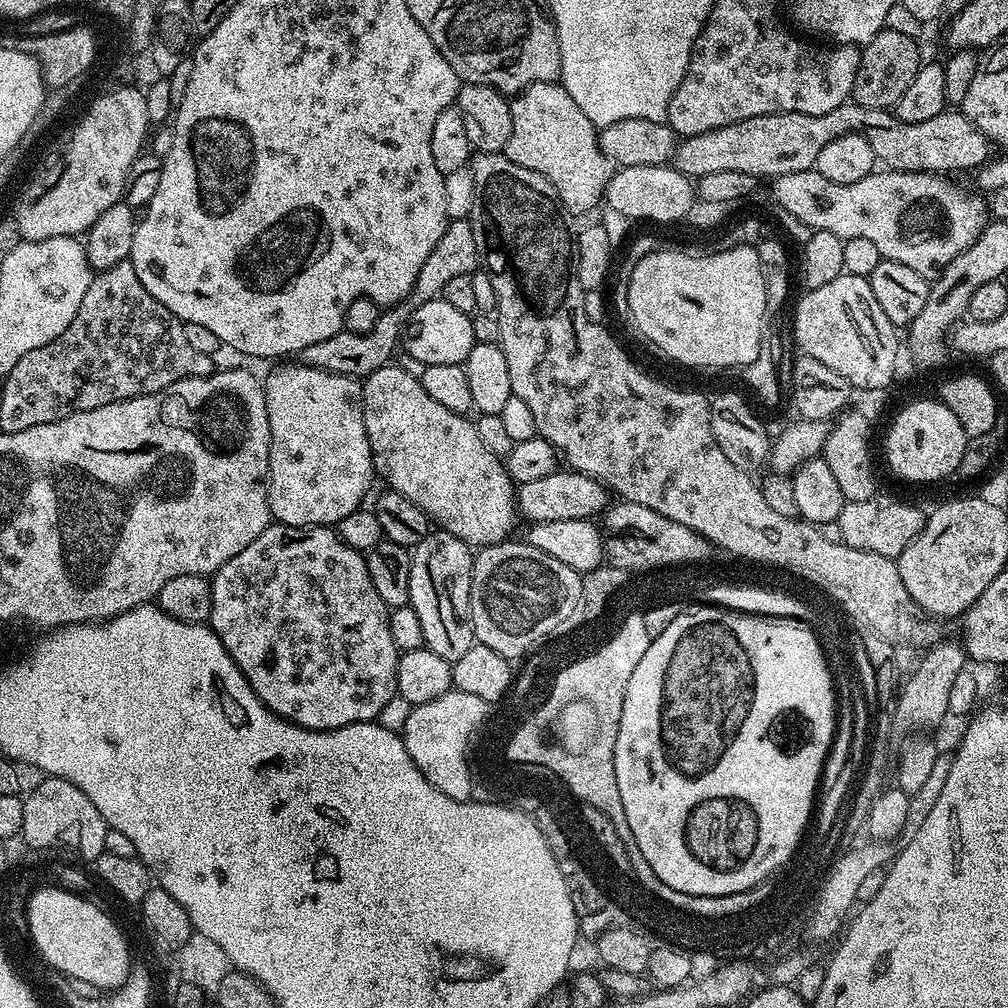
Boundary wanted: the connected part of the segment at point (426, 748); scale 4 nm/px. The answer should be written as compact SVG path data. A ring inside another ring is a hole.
M455 690L434 698L434 702L415 705L403 730L404 745L418 770L435 788L455 800L468 800L468 773L465 772L464 744L473 725L480 720L480 700L474 694Z

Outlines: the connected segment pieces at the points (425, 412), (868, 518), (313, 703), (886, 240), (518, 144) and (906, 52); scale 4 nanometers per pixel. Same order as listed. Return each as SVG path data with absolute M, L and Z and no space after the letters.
M390 362L374 374L363 377L364 421L372 451L372 466L377 477L385 480L391 491L402 494L428 515L433 525L454 534L473 549L485 548L488 544L501 544L509 539L516 528L517 485L508 476L505 461L486 450L482 438L478 438L475 423L468 416L454 414L446 406L434 402L422 386L419 375L404 368L395 368Z
M877 494L866 498L866 502L845 503L836 521L838 526L842 526L844 543L854 546L854 550L866 550L870 554L899 558L902 550L906 550L906 546L910 546L910 542L914 542L917 534L924 529L925 519L925 509L920 509L918 505Z
M279 522L269 523L268 528L262 530L262 534L258 534L258 538L254 538L254 542L250 542L250 546L246 546L246 550L242 550L239 554L234 554L234 558L230 558L230 562L223 564L211 577L211 581L212 609L210 610L210 618L207 623L210 625L213 634L222 642L222 646L226 646L230 658L234 658L238 670L242 670L246 682L250 682L254 694L258 694L260 701L274 714L278 714L284 720L289 720L291 724L297 724L315 732L325 732L326 730L341 728L342 726L350 726L351 724L367 724L375 721L380 715L382 706L386 706L386 702L390 702L390 698L398 695L396 691L396 675L398 674L398 662L400 661L401 652L394 646L394 637L390 632L390 618L388 617L390 609L386 606L386 602L382 602L382 597L379 596L378 590L374 590L374 582L370 582L370 570L368 569L365 553L346 546L344 539L340 537L339 531L335 527L313 526L311 528L299 528L298 526L290 526L289 524L281 524Z
M814 170L807 172L799 172L798 174L782 174L775 177L771 181L772 196L776 199L774 202L776 208L782 210L790 210L790 214L794 214L798 218L802 218L802 222L806 222L806 226L810 226L818 232L829 232L830 234L838 234L838 238L844 241L850 238L867 238L870 242L874 242L874 246L878 246L881 257L894 262L902 262L902 266L910 266L910 270L914 270L914 274L922 274L926 278L933 274L939 273L954 258L958 258L958 254L962 254L967 250L975 240L982 234L984 227L990 223L990 213L985 197L980 194L971 196L968 192L959 192L954 185L951 184L947 175L938 172L894 172L891 170L874 170L866 178L862 178L862 182L850 182L849 184L835 184L830 182L830 178L822 178L822 174L818 174Z
M563 83L532 84L522 92L515 93L510 100L510 114L512 115L512 129L510 130L510 142L506 142L503 155L510 158L510 162L518 162L518 166L526 166L526 170L534 170L534 174L542 174L554 190L558 190L558 198L571 212L573 217L580 218L587 214L591 208L596 208L605 199L608 184L612 180L614 165L606 154L602 154L600 137L597 125L582 114L578 102L570 98L570 94L564 89Z
M885 28L879 32L870 43L863 45L851 99L864 108L895 109L920 69L922 57L918 45L916 38L898 34L895 30Z

